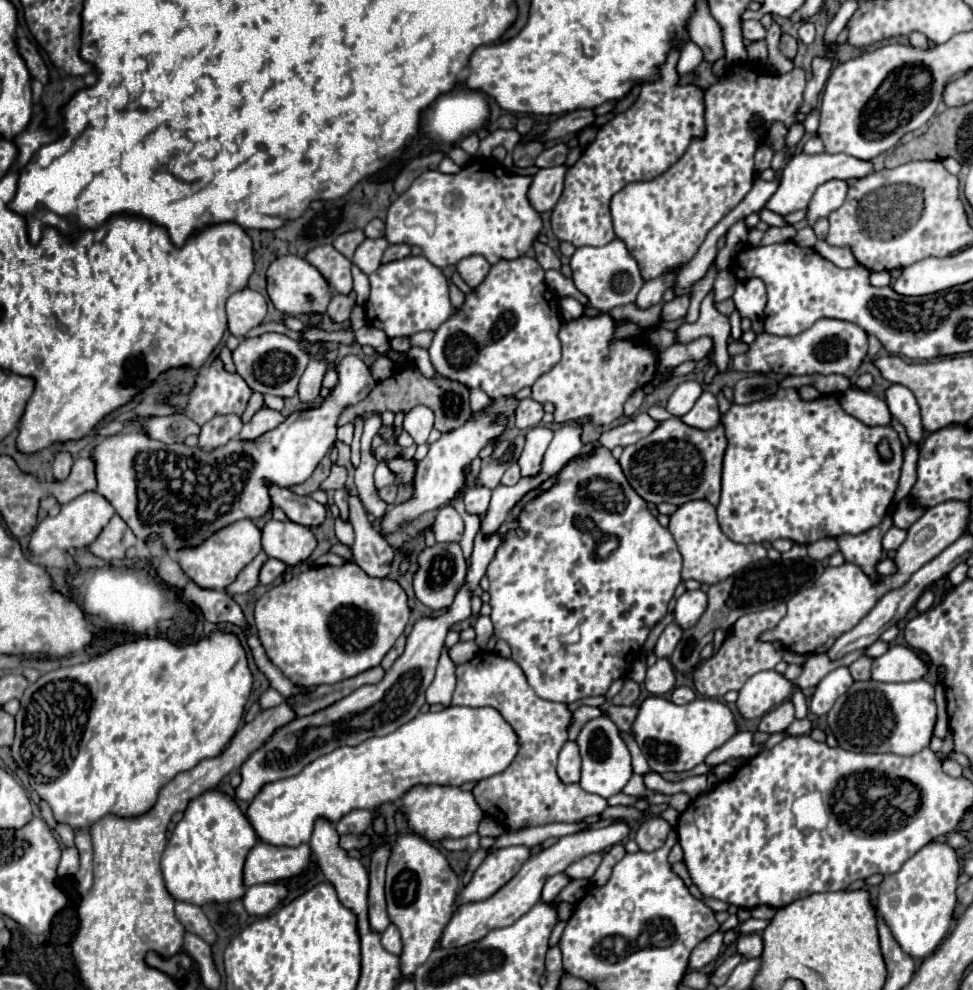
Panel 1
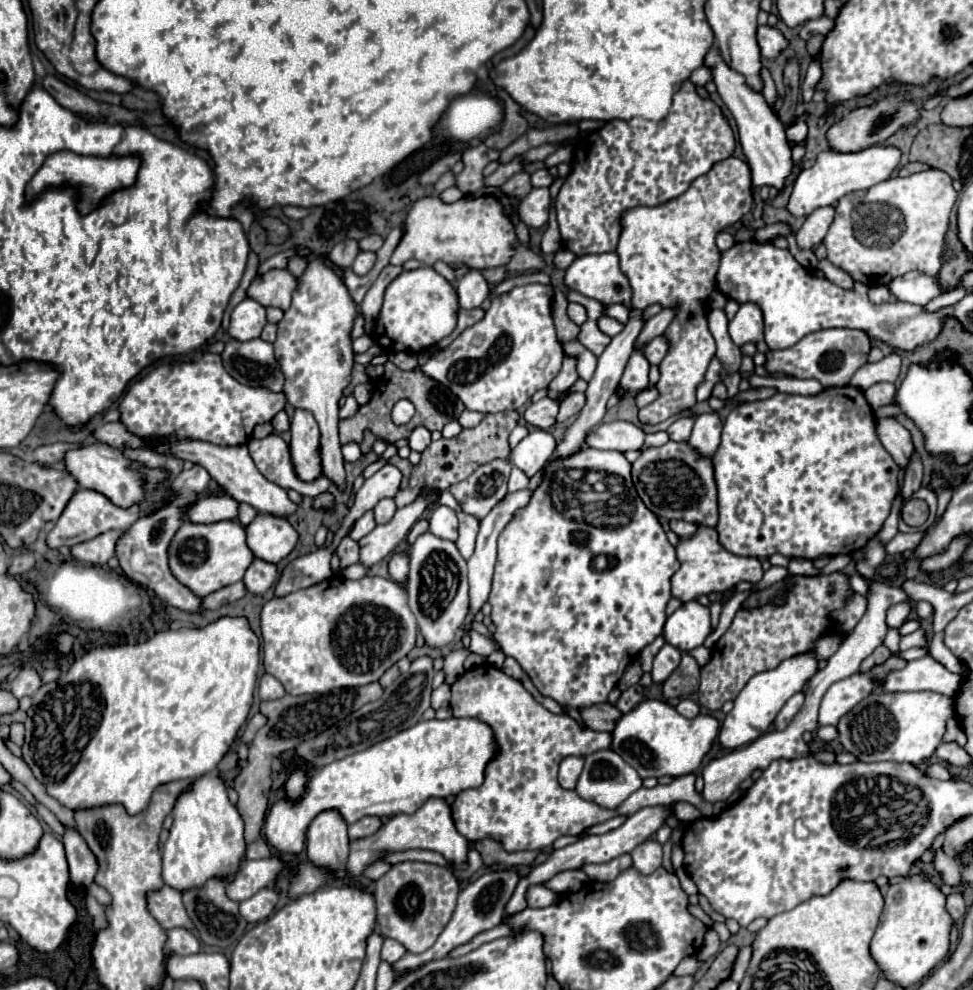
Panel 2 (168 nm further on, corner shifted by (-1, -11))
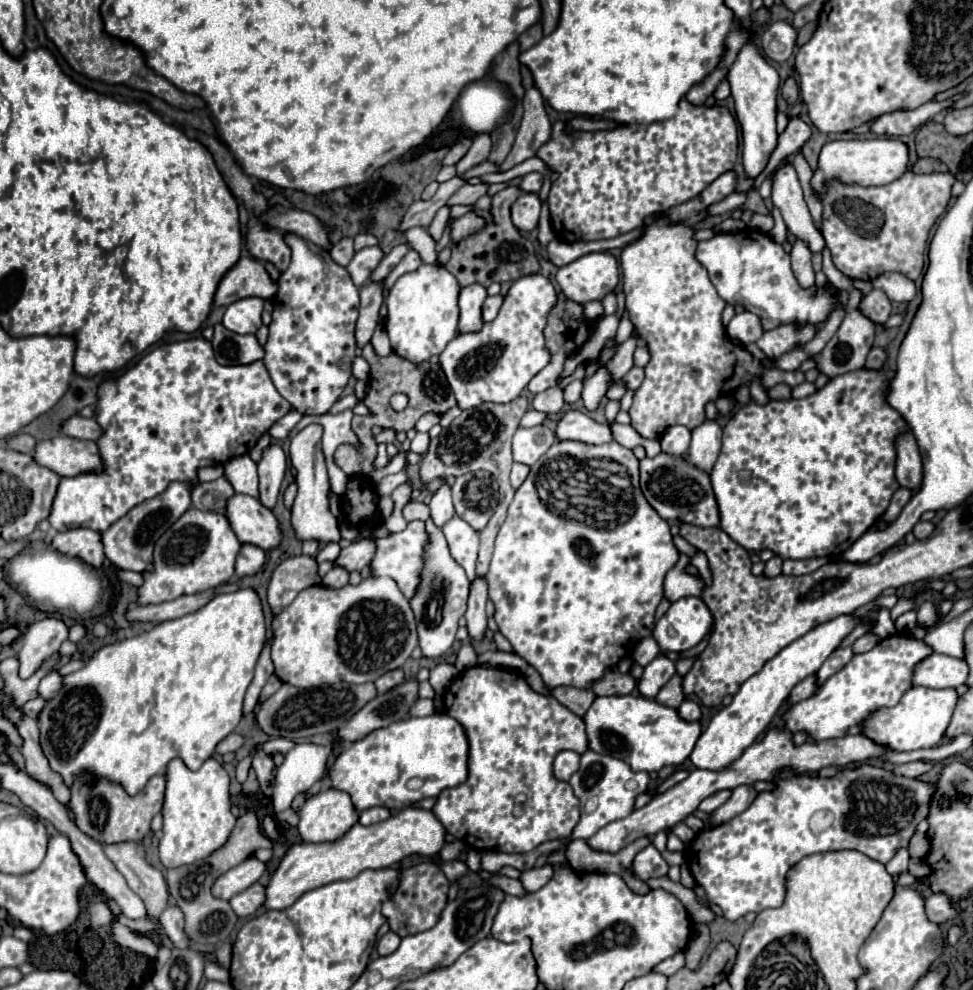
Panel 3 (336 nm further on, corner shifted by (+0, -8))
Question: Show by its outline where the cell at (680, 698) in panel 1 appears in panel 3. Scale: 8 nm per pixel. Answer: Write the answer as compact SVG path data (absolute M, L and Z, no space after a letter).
M684 700L682 706L678 708L678 716L686 722L698 722L702 712L700 712L700 706L694 700Z

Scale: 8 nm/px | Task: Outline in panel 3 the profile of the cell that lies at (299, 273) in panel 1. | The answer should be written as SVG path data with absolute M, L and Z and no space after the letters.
M244 254L220 280L214 294L214 306L228 306L238 298L258 296L270 298L276 294L276 284L270 280L262 262Z

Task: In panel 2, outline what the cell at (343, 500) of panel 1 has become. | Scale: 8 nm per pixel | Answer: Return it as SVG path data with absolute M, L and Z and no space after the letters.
M345 535L337 547L337 555L341 557L341 567L359 563L359 549L361 549L359 543L353 541L349 535Z

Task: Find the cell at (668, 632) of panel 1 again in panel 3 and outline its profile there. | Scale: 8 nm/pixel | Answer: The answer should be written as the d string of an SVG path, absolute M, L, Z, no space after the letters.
M664 654L656 656L646 668L644 668L644 674L642 678L638 680L636 688L640 692L640 696L644 698L654 698L660 688L674 676L674 662L670 662Z

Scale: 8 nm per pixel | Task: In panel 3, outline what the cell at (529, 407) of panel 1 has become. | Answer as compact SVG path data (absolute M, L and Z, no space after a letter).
M558 386L536 394L532 400L532 408L546 412L546 414L556 414L562 410L562 406L564 406L564 398L562 398L562 390Z

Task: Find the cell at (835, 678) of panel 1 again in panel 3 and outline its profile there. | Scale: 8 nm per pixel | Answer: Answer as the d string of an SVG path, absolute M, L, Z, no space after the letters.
M894 634L880 640L872 650L864 654L854 654L852 660L832 674L814 696L790 706L782 720L786 730L792 734L806 732L812 740L830 740L842 738L848 734L848 728L866 720L878 708L896 706L906 690L912 688L912 676L918 662L932 656L934 650L924 640L908 638L906 634Z

